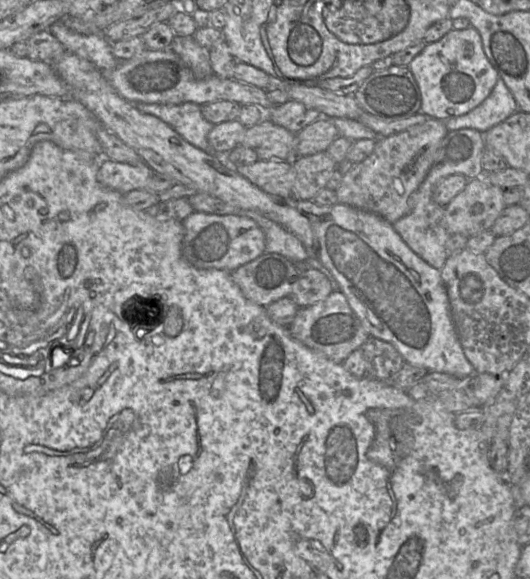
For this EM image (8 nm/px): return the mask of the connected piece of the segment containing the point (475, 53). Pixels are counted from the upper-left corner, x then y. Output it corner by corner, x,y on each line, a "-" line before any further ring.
472,26
463,30
452,29
438,41
427,44
407,67
420,90
420,112
442,121
476,108
490,95
499,79
484,52
479,32

